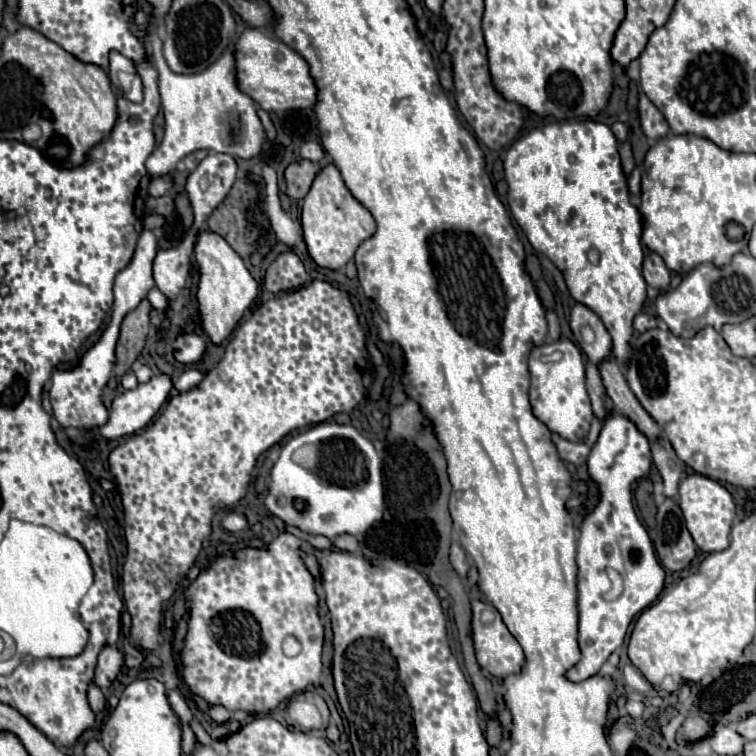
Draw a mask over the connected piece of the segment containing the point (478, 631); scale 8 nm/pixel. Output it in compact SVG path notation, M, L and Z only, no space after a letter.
M476 599L476 601L472 601L472 615L474 615L472 617L472 637L474 637L474 649L476 649L480 667L498 679L520 673L526 657L524 657L522 647L518 645L516 637L506 629L506 623L502 621L502 615L498 613L498 609L494 609L486 601Z

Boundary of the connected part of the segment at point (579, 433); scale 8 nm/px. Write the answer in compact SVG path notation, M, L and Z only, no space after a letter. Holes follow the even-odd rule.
M566 337L552 341L548 345L534 347L528 357L530 367L530 403L534 415L552 431L568 441L582 441L588 435L590 423L594 419L590 397L586 391L586 359L582 351ZM554 351L560 351L560 359L544 357Z

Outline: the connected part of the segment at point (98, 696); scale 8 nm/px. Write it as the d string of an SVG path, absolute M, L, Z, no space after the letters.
M92 683L92 685L90 685L88 688L87 698L94 713L99 713L105 709L107 700L102 691L100 691L100 689L98 689L94 683Z

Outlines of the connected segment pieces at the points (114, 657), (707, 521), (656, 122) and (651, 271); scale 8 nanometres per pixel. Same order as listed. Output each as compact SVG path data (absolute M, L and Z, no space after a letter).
M106 645L98 655L98 667L94 683L100 689L106 689L106 681L114 681L124 667L124 653L118 647Z
M700 473L688 475L680 483L680 493L678 493L678 503L684 513L686 527L694 539L694 543L704 551L704 553L714 553L714 551L724 551L730 545L730 527L736 517L736 503L732 493L718 481L704 477Z
M642 95L640 97L640 123L642 123L642 131L646 137L650 139L658 139L658 137L666 137L670 133L668 121L662 117L662 113L652 105L652 101Z
M650 253L644 259L642 273L644 273L644 279L646 279L648 287L654 287L654 289L668 289L670 287L670 271L664 265L664 261L662 261L660 255Z

